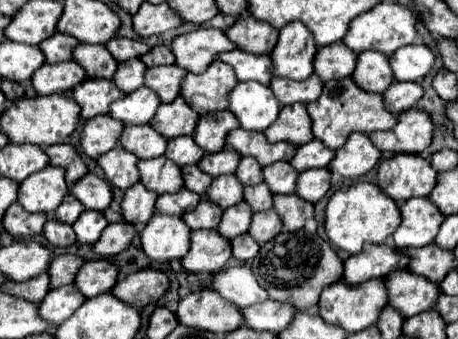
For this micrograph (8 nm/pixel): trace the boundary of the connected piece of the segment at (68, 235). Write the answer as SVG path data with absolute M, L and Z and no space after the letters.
M48 220L44 226L44 236L48 238L48 242L52 246L72 246L76 242L74 238L74 230L70 224L66 222L58 222L58 220Z

